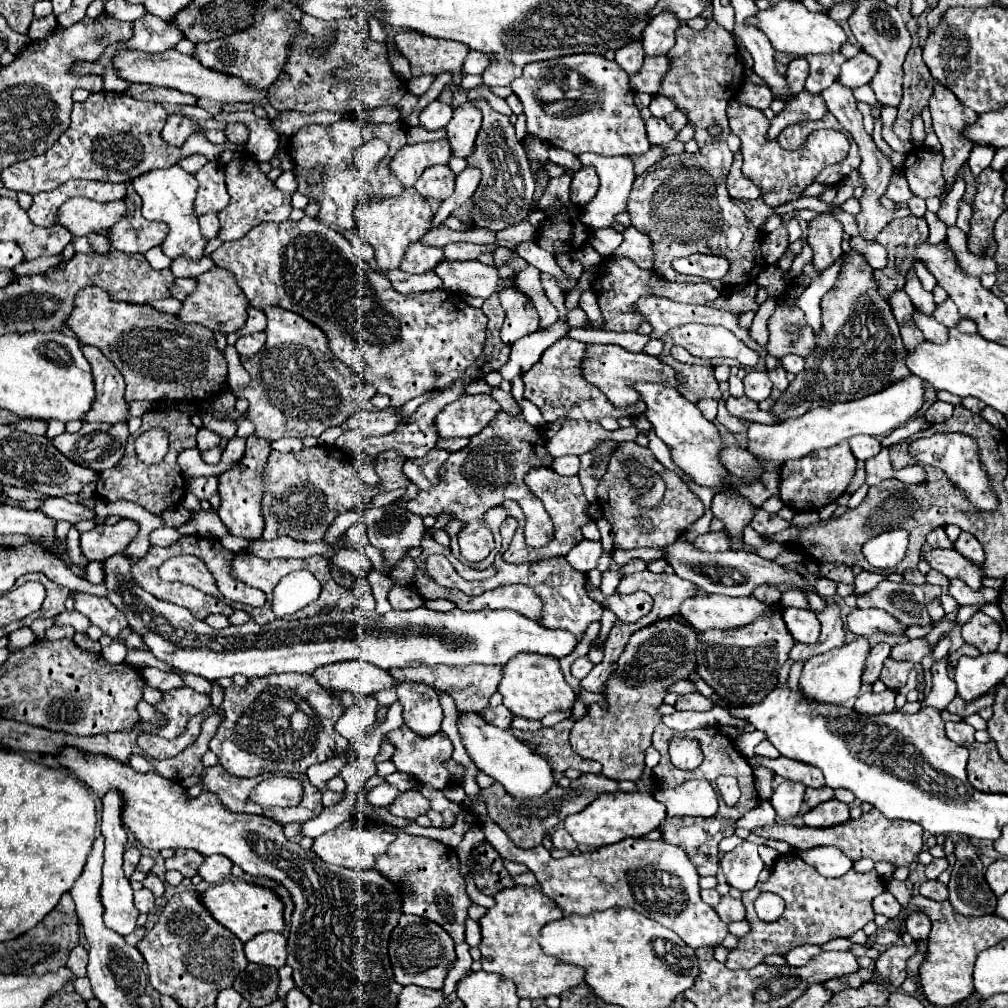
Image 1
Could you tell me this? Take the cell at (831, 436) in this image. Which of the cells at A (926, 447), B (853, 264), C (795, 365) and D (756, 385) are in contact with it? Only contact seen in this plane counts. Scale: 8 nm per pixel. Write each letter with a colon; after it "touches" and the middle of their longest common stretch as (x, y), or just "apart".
A: apart
B: touches (845, 401)
C: apart
D: apart

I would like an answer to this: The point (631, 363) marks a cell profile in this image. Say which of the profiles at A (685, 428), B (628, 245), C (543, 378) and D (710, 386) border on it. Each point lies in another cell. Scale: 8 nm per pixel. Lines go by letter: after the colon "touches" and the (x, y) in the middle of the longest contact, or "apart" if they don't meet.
A: touches (649, 381)
B: apart
C: touches (596, 386)
D: touches (671, 368)

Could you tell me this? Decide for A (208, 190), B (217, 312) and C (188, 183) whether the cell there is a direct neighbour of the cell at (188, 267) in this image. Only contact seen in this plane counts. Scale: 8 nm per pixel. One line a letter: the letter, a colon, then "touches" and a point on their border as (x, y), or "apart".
A: apart
B: touches (205, 271)
C: touches (189, 259)

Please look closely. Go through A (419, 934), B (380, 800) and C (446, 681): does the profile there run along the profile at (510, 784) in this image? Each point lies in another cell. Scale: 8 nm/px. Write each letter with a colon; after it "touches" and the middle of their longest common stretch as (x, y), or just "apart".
A: apart
B: apart
C: touches (470, 711)

